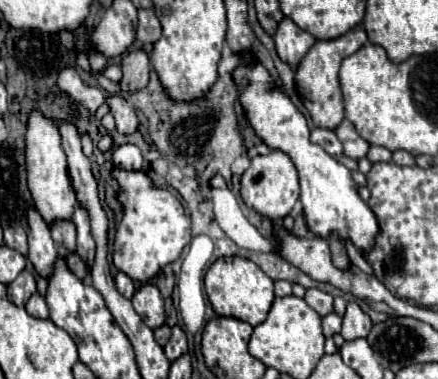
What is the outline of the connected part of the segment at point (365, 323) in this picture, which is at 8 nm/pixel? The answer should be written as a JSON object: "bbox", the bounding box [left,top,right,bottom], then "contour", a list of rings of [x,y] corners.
{"bbox":[341,303,373,341],"contour":[[[349,303],[347,305],[347,313],[343,317],[343,329],[341,329],[341,335],[345,337],[345,341],[367,337],[369,331],[371,331],[371,327],[373,327],[373,323],[361,311],[361,307],[357,303]]]}

